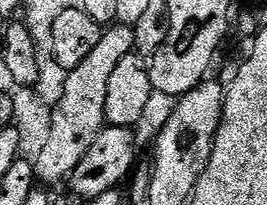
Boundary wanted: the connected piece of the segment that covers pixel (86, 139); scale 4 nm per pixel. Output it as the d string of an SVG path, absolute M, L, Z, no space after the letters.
M118 23L104 28L97 47L93 47L90 55L73 67L66 74L63 81L63 94L54 98L52 111L52 131L49 140L41 155L33 160L36 178L43 181L63 181L70 178L72 171L85 159L85 151L93 147L97 135L105 127L107 116L105 115L105 91L109 79L113 76L113 70L117 63L125 59L125 55L132 53L135 47L135 31L130 25Z

